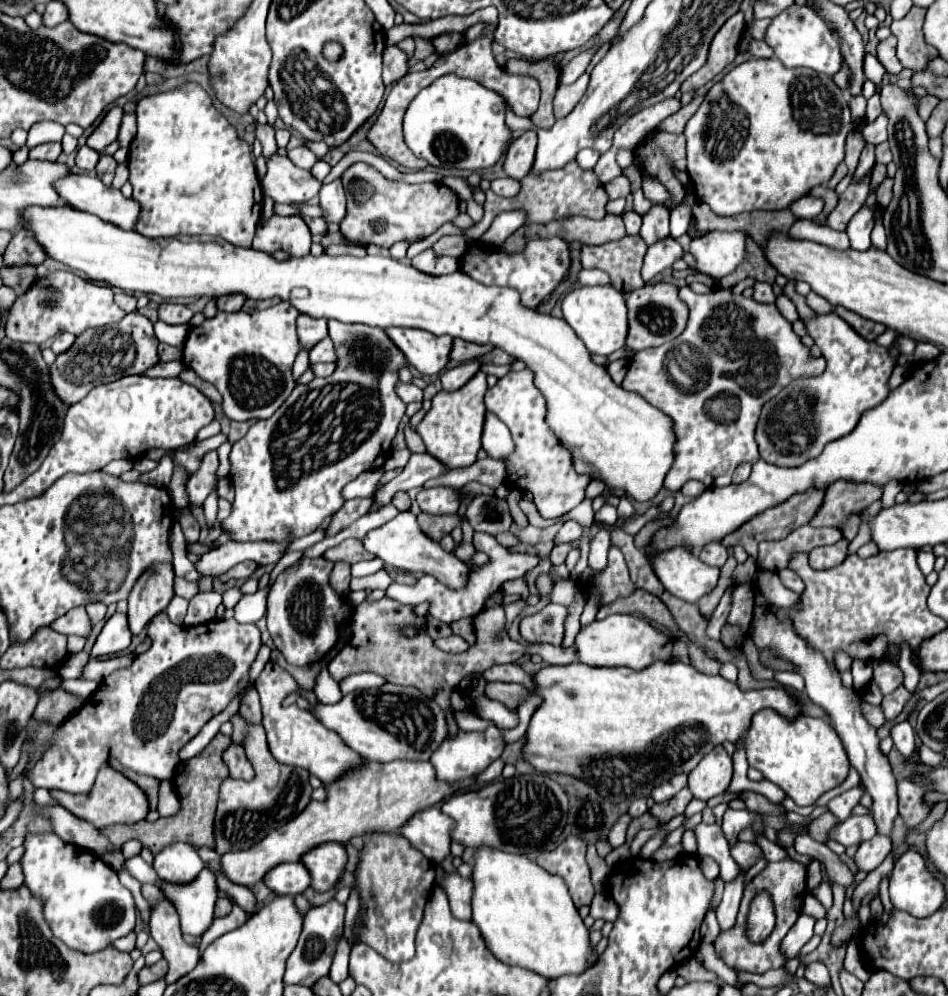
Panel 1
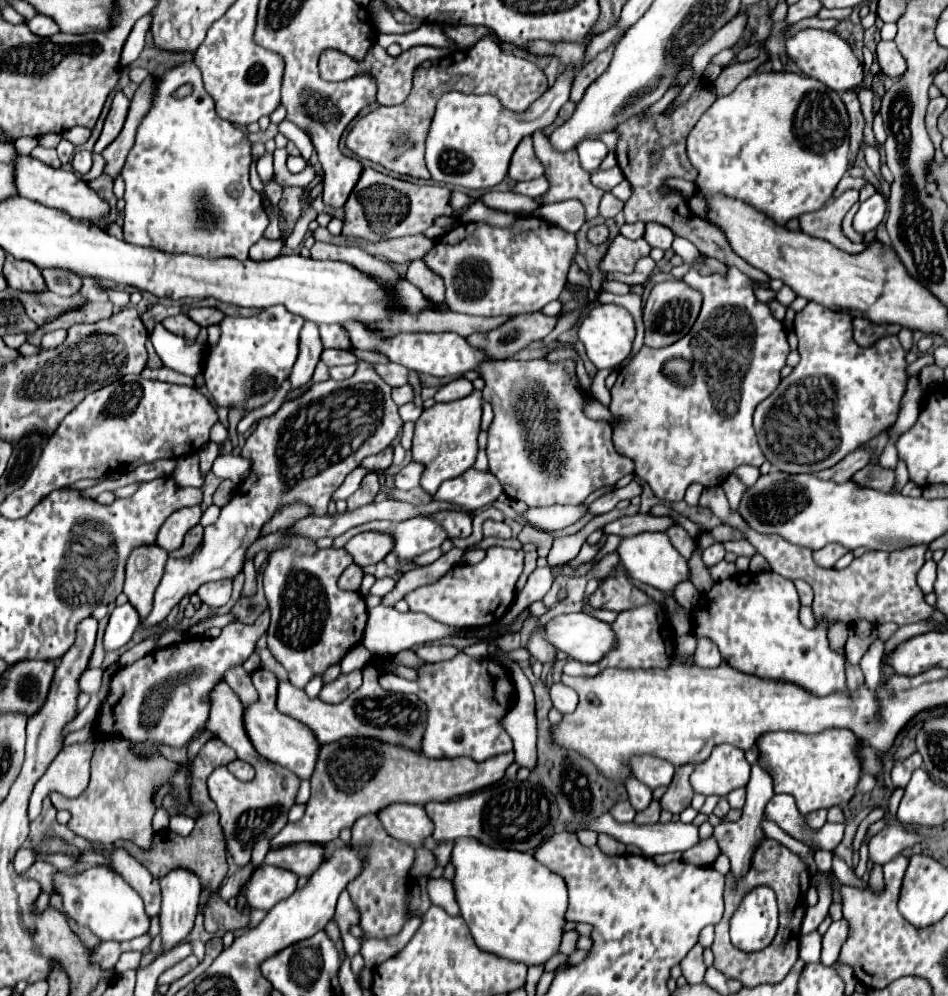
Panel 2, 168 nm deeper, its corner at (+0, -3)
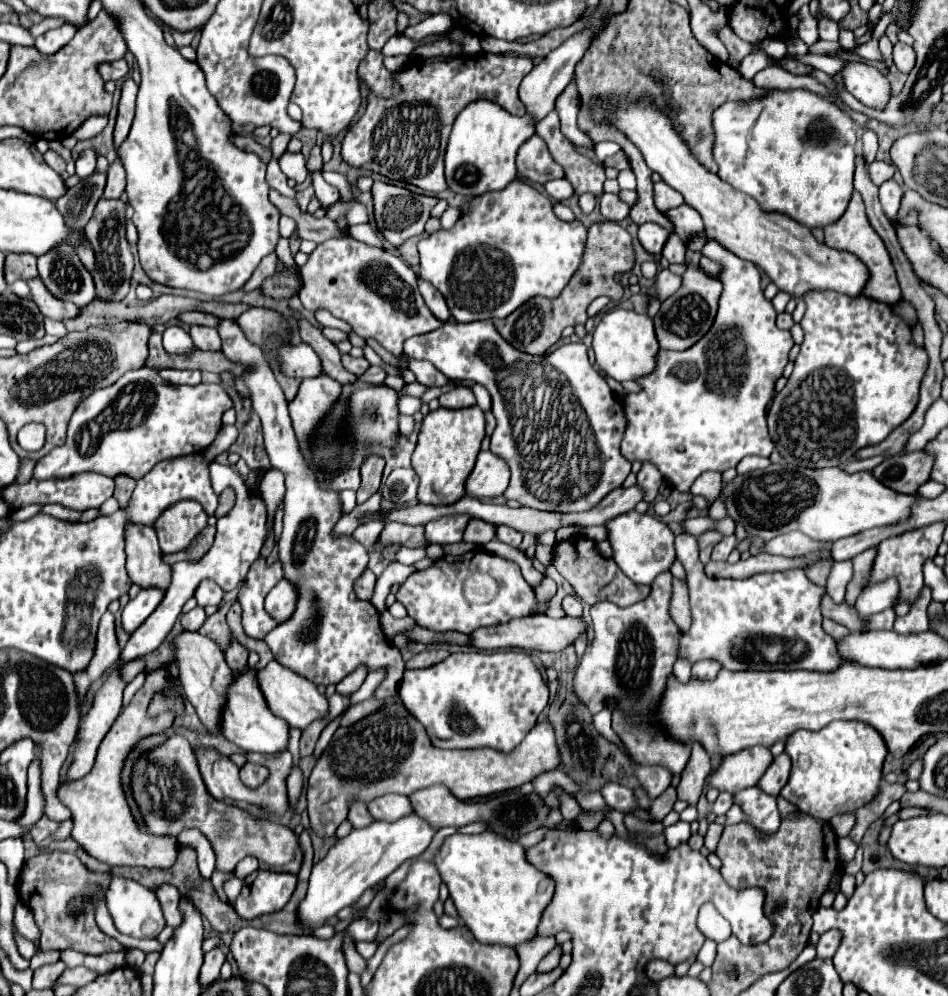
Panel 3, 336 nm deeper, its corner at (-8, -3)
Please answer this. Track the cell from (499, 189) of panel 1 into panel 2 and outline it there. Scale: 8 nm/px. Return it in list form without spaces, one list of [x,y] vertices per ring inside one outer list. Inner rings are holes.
[[[541,176],[541,178],[529,180],[529,182],[515,182],[515,186],[511,188],[511,192],[515,192],[515,194],[525,194],[525,196],[529,196],[529,198],[537,198],[537,196],[545,194],[547,188],[549,188],[549,184],[547,184],[545,176]]]

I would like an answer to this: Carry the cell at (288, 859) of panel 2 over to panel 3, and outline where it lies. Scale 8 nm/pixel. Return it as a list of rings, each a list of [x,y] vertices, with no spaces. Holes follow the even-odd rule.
[[[181,734],[169,736],[165,742],[161,742],[151,752],[143,754],[139,760],[133,762],[131,792],[149,834],[179,836],[187,828],[201,830],[213,846],[217,858],[215,870],[231,872],[235,864],[247,854],[253,854],[259,860],[259,868],[271,872],[297,874],[301,868],[303,854],[293,830],[263,818],[253,818],[239,806],[227,806],[223,802],[217,802],[209,794],[199,774],[191,744]]]

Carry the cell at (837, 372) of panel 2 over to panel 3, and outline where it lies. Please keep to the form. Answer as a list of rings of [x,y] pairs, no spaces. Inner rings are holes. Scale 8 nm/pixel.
[[[805,292],[807,310],[801,320],[805,340],[785,388],[775,396],[767,424],[777,452],[805,468],[845,466],[851,456],[869,444],[885,440],[903,424],[919,402],[919,384],[927,372],[927,352],[913,342],[911,326],[893,314],[891,306],[865,296],[845,296],[839,292]]]

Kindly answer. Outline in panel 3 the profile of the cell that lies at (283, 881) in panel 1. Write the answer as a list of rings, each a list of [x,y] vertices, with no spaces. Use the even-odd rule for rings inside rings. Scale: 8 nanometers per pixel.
[[[255,870],[243,880],[243,888],[235,900],[229,900],[231,908],[245,920],[253,920],[257,916],[281,910],[297,884],[297,876]]]

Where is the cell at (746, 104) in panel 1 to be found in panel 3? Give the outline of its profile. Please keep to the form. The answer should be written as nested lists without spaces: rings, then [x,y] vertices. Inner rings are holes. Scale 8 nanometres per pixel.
[[[771,90],[763,102],[723,104],[713,114],[713,128],[713,156],[719,164],[719,178],[753,196],[763,210],[785,214],[807,228],[825,228],[847,210],[853,192],[857,132],[853,120],[837,104],[807,90]]]

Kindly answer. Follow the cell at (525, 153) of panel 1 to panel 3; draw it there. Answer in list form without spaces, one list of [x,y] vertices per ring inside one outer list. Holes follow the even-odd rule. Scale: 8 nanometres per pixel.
[[[533,134],[517,152],[519,176],[537,184],[545,184],[553,178],[563,178],[563,168],[553,160],[543,138]]]

